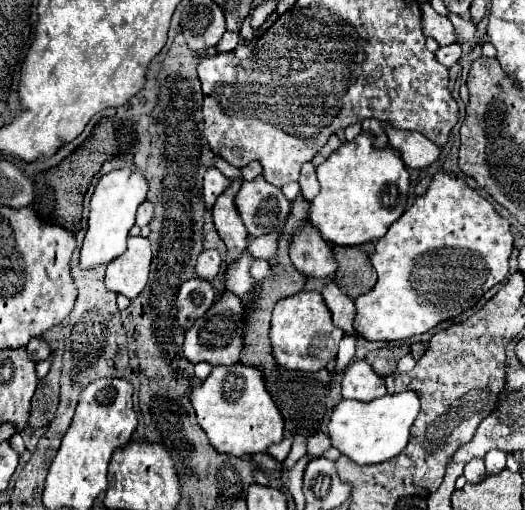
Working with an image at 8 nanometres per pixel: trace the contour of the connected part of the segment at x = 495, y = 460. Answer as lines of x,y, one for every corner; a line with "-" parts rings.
489,450
489,454
483,458
485,460
485,468
487,468
487,474
497,474
505,468
505,458
507,454
501,452
501,450

